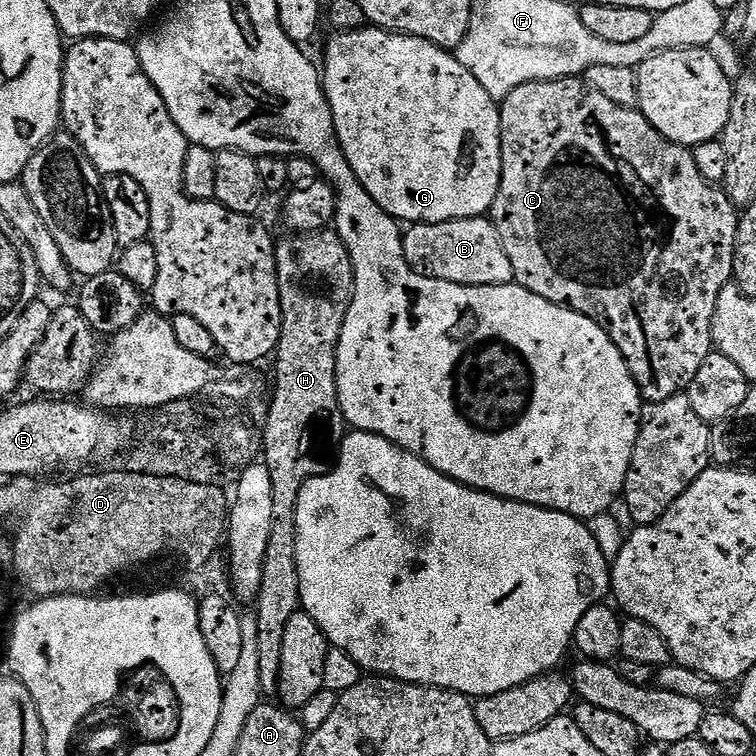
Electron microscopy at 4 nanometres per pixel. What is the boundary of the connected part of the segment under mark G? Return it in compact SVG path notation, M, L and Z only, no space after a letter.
M363 26L350 32L333 31L326 42L324 64L321 67L321 83L334 118L335 136L339 148L350 165L350 170L362 183L364 192L368 192L380 209L386 210L391 217L404 224L445 224L451 220L465 220L475 216L487 217L492 210L492 203L498 194L500 175L502 174L502 138L500 137L501 105L493 100L486 90L482 90L478 78L466 70L449 50L434 46L422 38L388 32L375 26Z

